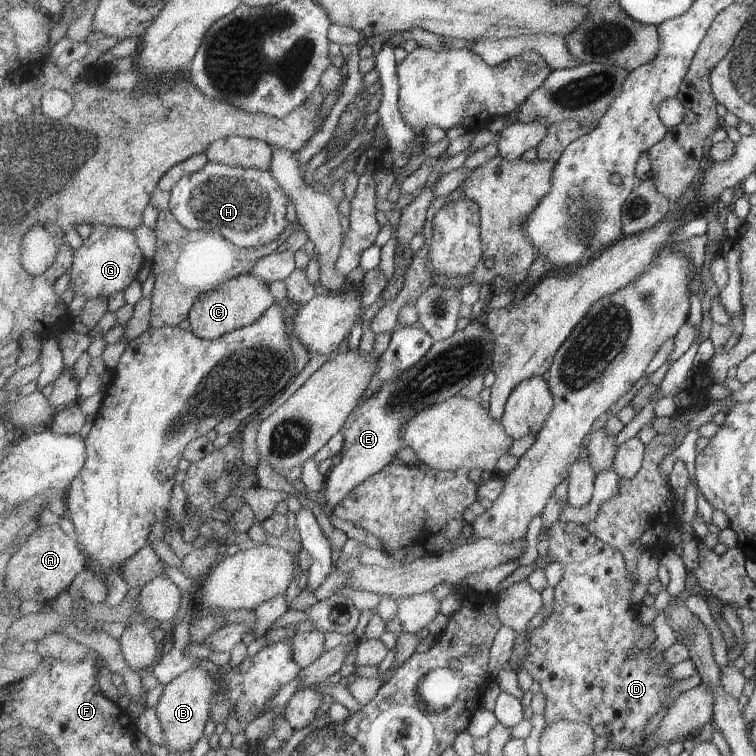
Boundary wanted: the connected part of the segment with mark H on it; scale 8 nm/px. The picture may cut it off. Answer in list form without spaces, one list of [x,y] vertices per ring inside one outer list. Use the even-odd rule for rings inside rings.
[[[209,161],[203,170],[184,176],[170,193],[169,210],[185,228],[192,231],[219,233],[239,248],[271,244],[271,242],[279,240],[279,236],[291,224],[287,220],[287,206],[289,206],[290,198],[270,170],[232,167]]]

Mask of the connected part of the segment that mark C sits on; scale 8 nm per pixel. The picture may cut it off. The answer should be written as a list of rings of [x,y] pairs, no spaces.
[[[252,274],[241,275],[198,298],[188,318],[189,330],[199,338],[213,340],[255,324],[277,302],[275,295],[271,292],[270,283]]]

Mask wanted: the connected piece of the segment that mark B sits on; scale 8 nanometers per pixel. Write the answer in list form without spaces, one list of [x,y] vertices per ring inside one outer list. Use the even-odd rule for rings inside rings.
[[[200,665],[190,668],[174,681],[164,686],[163,694],[156,705],[159,720],[163,725],[165,746],[169,752],[187,752],[203,738],[205,726],[211,720],[211,704],[215,693],[215,677],[208,667]]]

